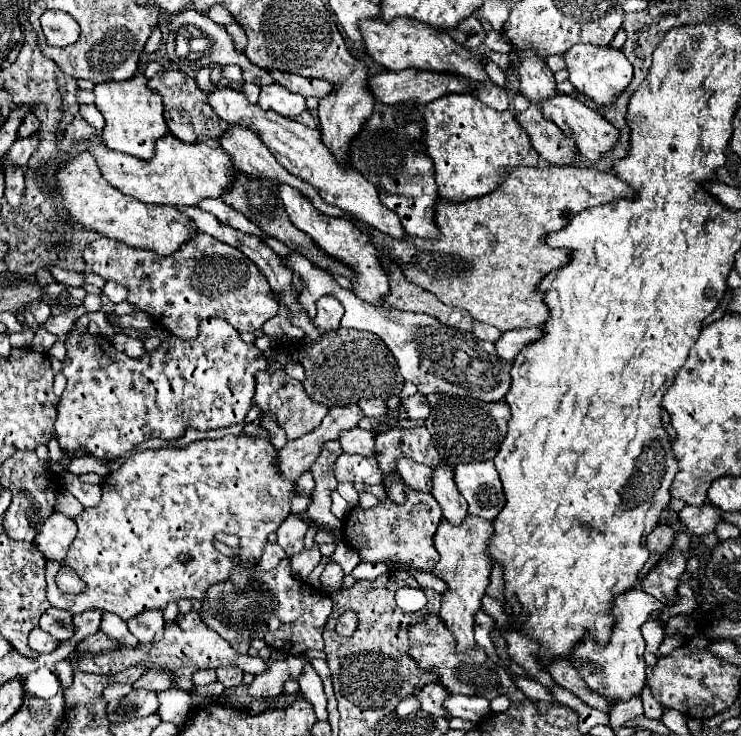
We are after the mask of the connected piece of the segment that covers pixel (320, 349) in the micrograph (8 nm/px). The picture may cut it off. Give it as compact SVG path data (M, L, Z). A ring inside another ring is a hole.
M339 327L337 331L325 333L319 341L305 343L299 349L299 363L305 369L305 381L301 385L307 397L325 407L343 407L371 397L389 401L399 395L405 385L387 345L367 331Z

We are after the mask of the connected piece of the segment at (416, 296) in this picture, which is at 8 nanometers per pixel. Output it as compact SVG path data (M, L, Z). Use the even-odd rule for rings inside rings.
M395 263L389 265L389 283L391 283L391 295L385 299L385 303L399 311L415 311L415 313L427 313L435 319L439 319L445 325L451 325L453 307L443 305L433 293L409 283L405 275L395 267Z

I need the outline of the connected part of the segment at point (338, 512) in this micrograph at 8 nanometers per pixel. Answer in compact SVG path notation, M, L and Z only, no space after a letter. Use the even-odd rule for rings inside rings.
M333 491L331 493L331 499L333 499L333 505L331 505L331 513L337 517L337 519L343 519L347 513L349 513L349 505L347 505L347 501L337 493L337 491Z

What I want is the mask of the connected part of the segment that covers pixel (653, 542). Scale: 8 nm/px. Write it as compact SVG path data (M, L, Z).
M659 525L659 527L655 527L653 533L647 537L647 549L651 553L663 555L671 547L675 533L677 533L677 527L671 527L671 525Z

